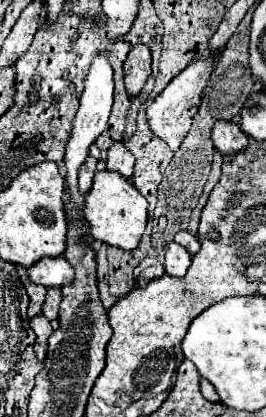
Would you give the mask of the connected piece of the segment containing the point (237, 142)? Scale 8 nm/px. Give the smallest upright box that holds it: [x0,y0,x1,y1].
[212,122,248,154]

